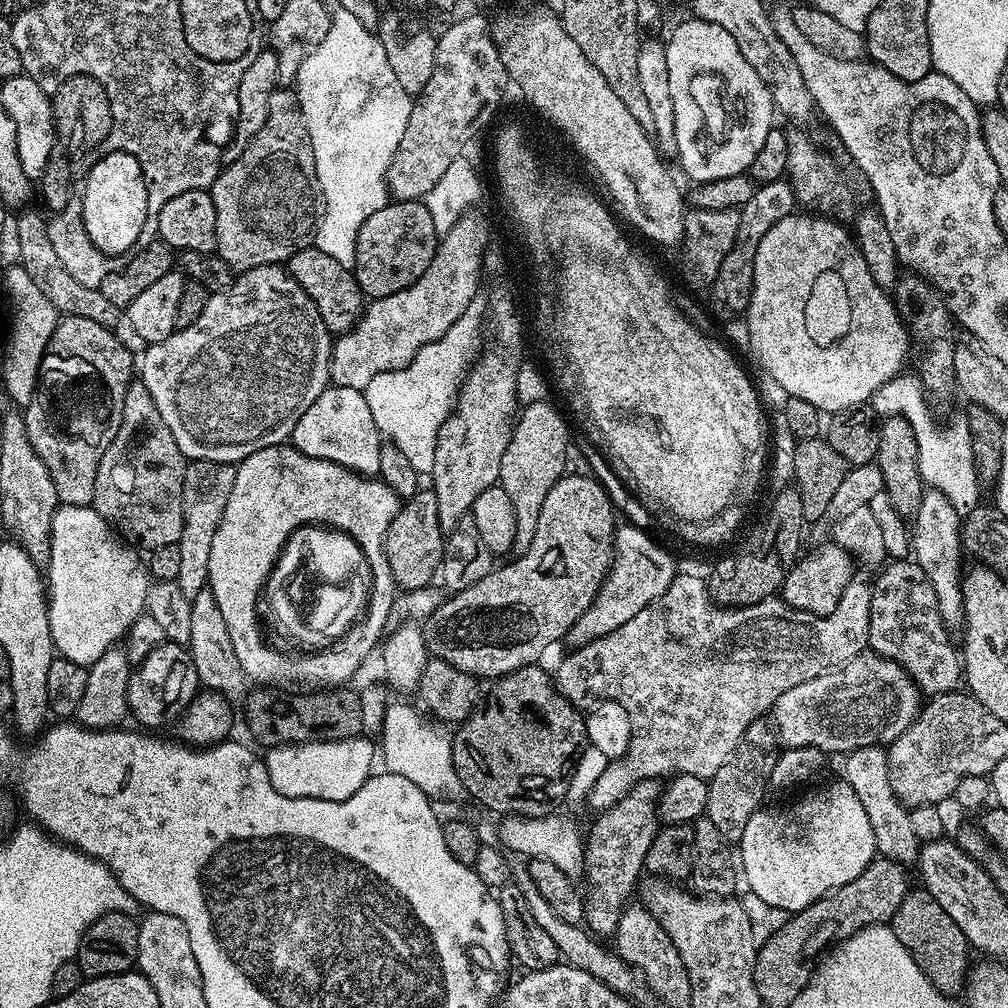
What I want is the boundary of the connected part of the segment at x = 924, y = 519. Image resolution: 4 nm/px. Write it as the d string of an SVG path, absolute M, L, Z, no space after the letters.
M927 489L919 502L910 530L910 550L913 560L924 570L936 592L941 618L948 626L959 625L964 617L964 599L961 594L963 544L960 540L961 517L942 493Z

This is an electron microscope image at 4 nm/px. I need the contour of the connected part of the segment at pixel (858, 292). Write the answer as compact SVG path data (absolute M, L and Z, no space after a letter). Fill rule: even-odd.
M793 214L774 222L770 230L766 230L762 242L758 242L758 254L754 254L754 290L750 294L746 321L748 320L748 344L760 363L760 368L784 391L784 394L794 398L802 398L802 402L810 402L810 406L820 409L824 414L835 414L847 408L858 408L867 405L872 395L886 383L890 383L905 371L904 359L908 356L908 325L900 319L900 312L896 309L893 297L885 289L880 288L862 254L853 233L848 232L840 224L820 216L824 214L808 214L799 216Z

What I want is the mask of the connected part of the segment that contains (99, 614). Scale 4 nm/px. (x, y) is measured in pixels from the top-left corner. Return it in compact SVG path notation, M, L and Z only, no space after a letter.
M60 504L56 509L52 519L52 533L50 534L50 558L46 565L46 599L48 602L48 617L50 618L50 634L52 635L52 647L63 659L74 662L75 664L93 664L102 654L106 654L108 648L113 647L117 642L123 641L128 634L128 627L136 619L145 615L146 594L150 583L150 573L148 565L142 559L141 553L135 547L129 546L114 531L111 524L107 524L103 518L96 513L91 506L74 506L73 504Z

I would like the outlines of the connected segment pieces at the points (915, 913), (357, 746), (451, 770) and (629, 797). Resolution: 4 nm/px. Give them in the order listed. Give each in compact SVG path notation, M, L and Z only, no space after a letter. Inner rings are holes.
M920 886L908 891L902 906L898 906L894 918L890 921L890 926L898 942L906 946L914 962L918 962L922 974L930 978L930 982L939 992L956 998L965 991L970 971L970 959L968 960L970 945L962 930L958 930L954 918L950 918L950 914L946 914L946 910L942 910L942 906L934 902L930 893L925 892Z
M363 735L345 740L311 740L309 744L283 744L281 748L269 748L266 752L268 777L272 790L281 798L290 800L345 800L354 794L373 775L372 759L376 760L377 749L371 739Z
M389 703L382 722L381 742L378 742L383 769L409 779L430 798L462 796L464 791L453 762L451 737L432 724L424 721L408 704Z
M659 779L639 780L622 799L614 802L614 806L599 813L592 829L586 832L582 880L588 883L588 892L586 888L583 893L583 923L587 931L597 937L611 937L615 933L620 914L629 903L628 895L640 872L645 871L646 850L650 850L658 831L656 801L660 798L661 787Z

